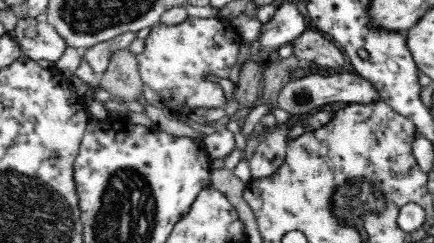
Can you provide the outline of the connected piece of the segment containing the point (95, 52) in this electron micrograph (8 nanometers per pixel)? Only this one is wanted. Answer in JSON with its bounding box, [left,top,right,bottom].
[81,33,135,75]

